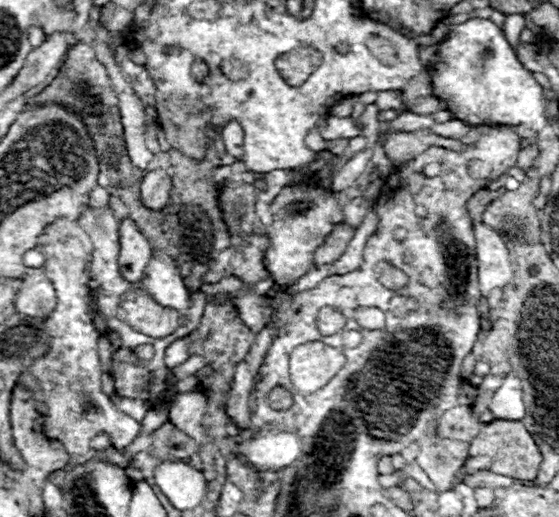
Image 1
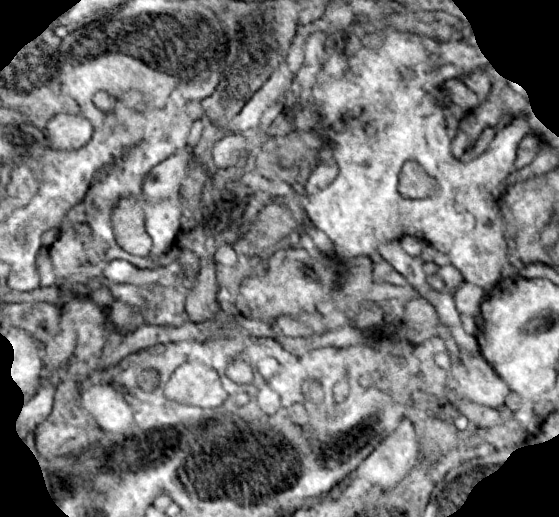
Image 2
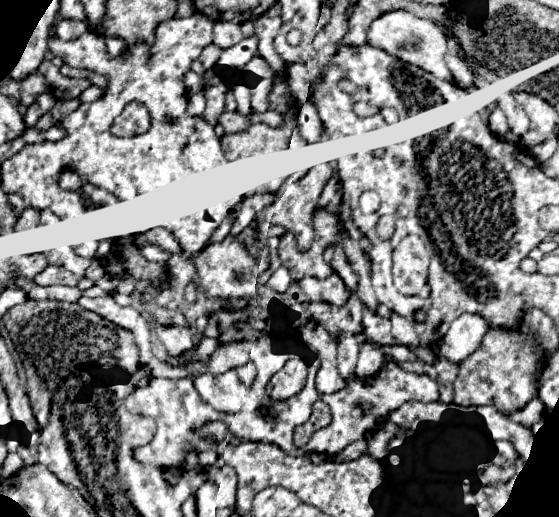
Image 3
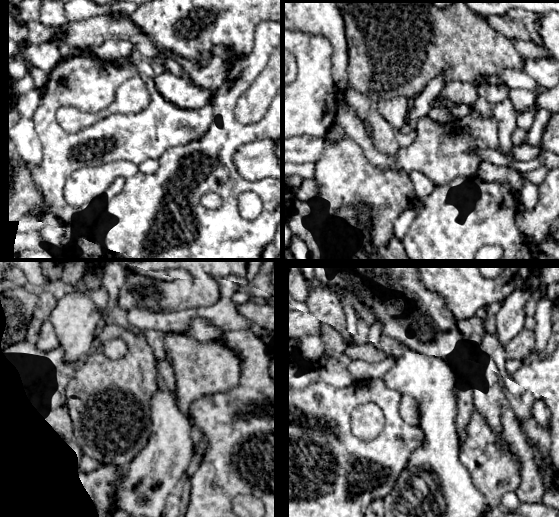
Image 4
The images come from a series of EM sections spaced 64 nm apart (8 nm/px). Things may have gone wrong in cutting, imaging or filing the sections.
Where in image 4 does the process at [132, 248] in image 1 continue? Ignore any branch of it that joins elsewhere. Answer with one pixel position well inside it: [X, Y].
[255, 161]

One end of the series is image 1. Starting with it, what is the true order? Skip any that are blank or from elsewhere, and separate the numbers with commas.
1, 2, 3, 4

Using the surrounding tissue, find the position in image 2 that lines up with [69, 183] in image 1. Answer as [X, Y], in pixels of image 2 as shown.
[182, 80]

